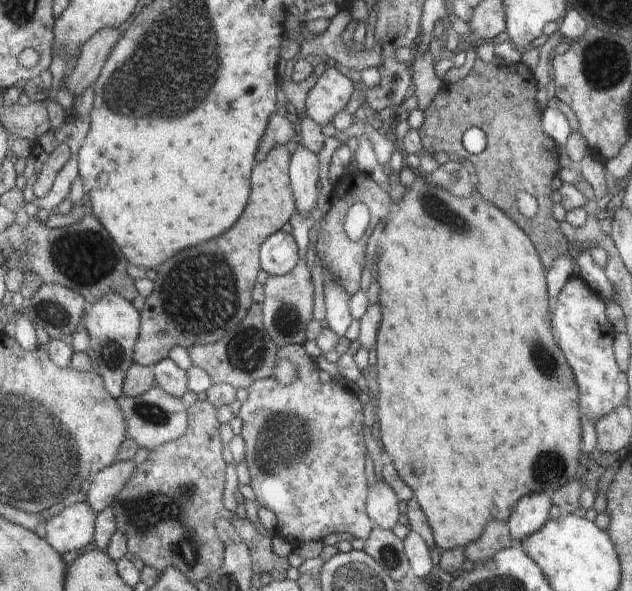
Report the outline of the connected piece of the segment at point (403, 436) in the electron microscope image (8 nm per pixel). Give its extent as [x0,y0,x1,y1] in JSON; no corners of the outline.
[376,171,587,551]

